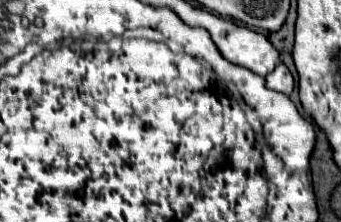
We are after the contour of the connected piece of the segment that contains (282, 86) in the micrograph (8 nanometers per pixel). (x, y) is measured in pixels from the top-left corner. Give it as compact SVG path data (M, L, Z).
M284 63L276 65L276 69L270 75L266 75L266 87L274 89L278 93L284 93L284 95L292 93L292 89L294 89L294 77L290 75L290 71L286 69Z

